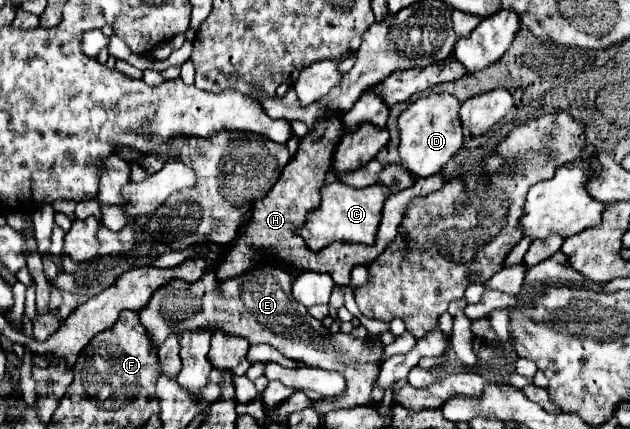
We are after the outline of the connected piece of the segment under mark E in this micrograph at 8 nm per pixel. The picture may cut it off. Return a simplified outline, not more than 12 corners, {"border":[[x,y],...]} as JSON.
{"border":[[281,267],[161,285],[139,311],[149,341],[223,331],[337,371],[339,407],[371,405],[384,345],[329,333]]}

